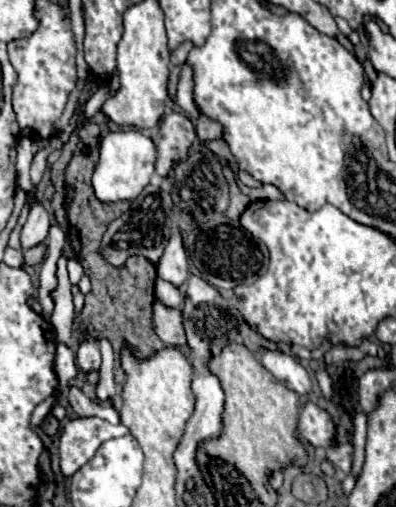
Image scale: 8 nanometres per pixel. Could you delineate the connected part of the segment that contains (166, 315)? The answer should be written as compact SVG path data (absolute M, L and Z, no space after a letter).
M155 302L153 308L155 314L155 334L165 346L181 346L185 354L191 356L191 350L185 340L185 326L183 326L183 314L177 308L167 308L161 302Z

